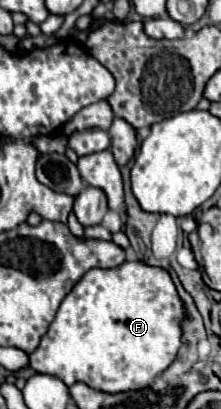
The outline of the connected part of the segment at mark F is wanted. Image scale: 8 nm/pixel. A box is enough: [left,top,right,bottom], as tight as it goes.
[30,261,188,393]

